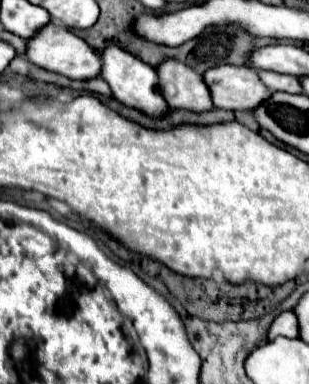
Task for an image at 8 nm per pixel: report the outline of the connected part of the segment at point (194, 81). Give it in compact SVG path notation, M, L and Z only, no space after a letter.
M169 59L159 65L159 87L171 109L183 109L191 113L205 113L215 109L203 75L195 73L185 63Z

